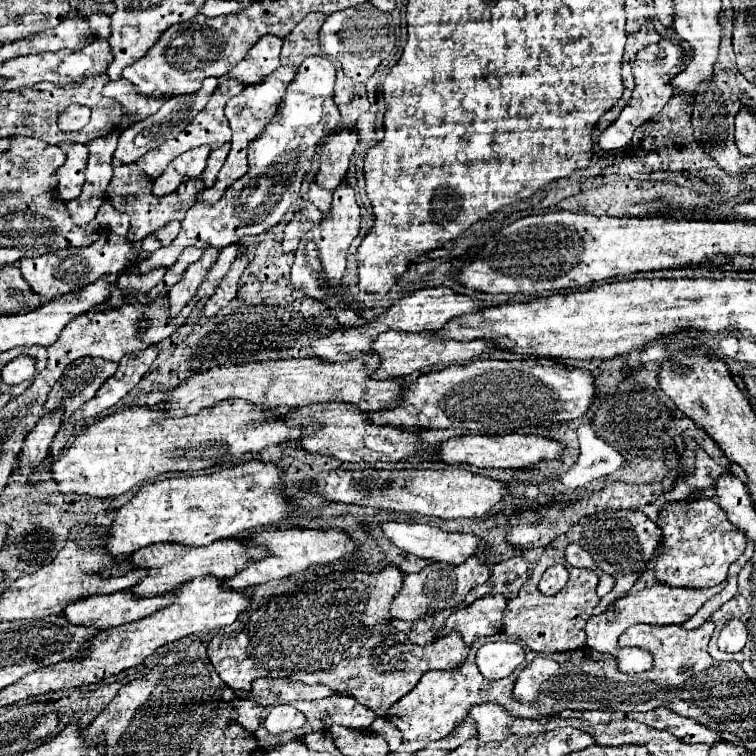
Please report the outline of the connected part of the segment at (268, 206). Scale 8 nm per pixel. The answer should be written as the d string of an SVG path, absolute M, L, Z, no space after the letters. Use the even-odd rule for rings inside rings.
M324 56L306 58L292 84L286 90L286 102L276 112L270 126L250 142L248 174L236 180L216 204L194 204L182 220L182 230L170 246L162 246L150 258L138 262L138 272L150 272L158 266L172 266L184 248L224 248L238 242L242 236L256 236L282 222L284 212L298 200L300 184L312 166L314 150L330 134L338 130L340 112L332 100L336 82L336 68Z

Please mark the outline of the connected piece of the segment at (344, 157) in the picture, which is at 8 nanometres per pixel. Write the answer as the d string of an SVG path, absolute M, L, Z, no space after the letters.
M342 128L328 142L324 142L320 152L320 168L316 174L316 184L334 190L344 180L356 144L358 138L352 128Z

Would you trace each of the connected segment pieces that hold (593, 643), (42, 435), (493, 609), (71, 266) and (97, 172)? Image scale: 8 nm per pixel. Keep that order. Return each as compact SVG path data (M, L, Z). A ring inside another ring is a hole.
M720 582L718 586L714 588L708 588L708 590L672 590L670 586L664 586L664 584L654 584L654 586L648 586L640 592L632 592L632 594L626 594L622 598L618 598L616 602L612 602L602 614L596 614L596 616L590 616L588 622L586 622L586 646L596 650L596 652L608 652L608 654L618 654L618 638L620 634L630 628L632 624L652 624L652 626L670 626L670 624L684 624L690 616L694 616L700 606L712 598L714 594L722 592L724 586L728 582Z
M64 408L46 412L38 426L28 434L26 442L24 442L24 450L18 458L18 468L22 470L22 476L30 476L34 472L34 468L30 468L30 464L40 464L48 452L50 452L50 444L54 440L54 436L60 430L62 424L62 416L64 416Z
M502 594L484 596L476 600L472 606L450 614L444 628L436 634L436 640L450 632L458 632L464 644L472 644L480 636L500 634L502 632L502 612L506 610L506 604L508 604L508 598L504 598Z
M110 232L110 236L106 236L106 240L98 240L88 248L62 248L56 252L48 252L44 256L24 258L24 260L20 260L20 272L22 272L24 282L36 294L40 294L40 290L42 290L40 296L46 300L52 300L70 290L80 290L82 286L96 282L96 278L100 278L104 274L122 272L132 248L134 248L134 244L126 242L124 236L116 236Z
M112 132L108 136L96 138L88 142L90 160L86 166L86 182L82 188L82 194L76 200L66 202L68 212L76 224L90 222L104 198L104 190L112 178L112 154L118 144L118 132Z

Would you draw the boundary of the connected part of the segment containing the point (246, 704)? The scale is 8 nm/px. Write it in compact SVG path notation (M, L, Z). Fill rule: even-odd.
M236 696L234 700L234 710L236 714L232 716L232 722L240 724L246 732L254 734L260 726L260 716L262 716L262 706L256 704L254 700L250 698L242 698L242 696Z

